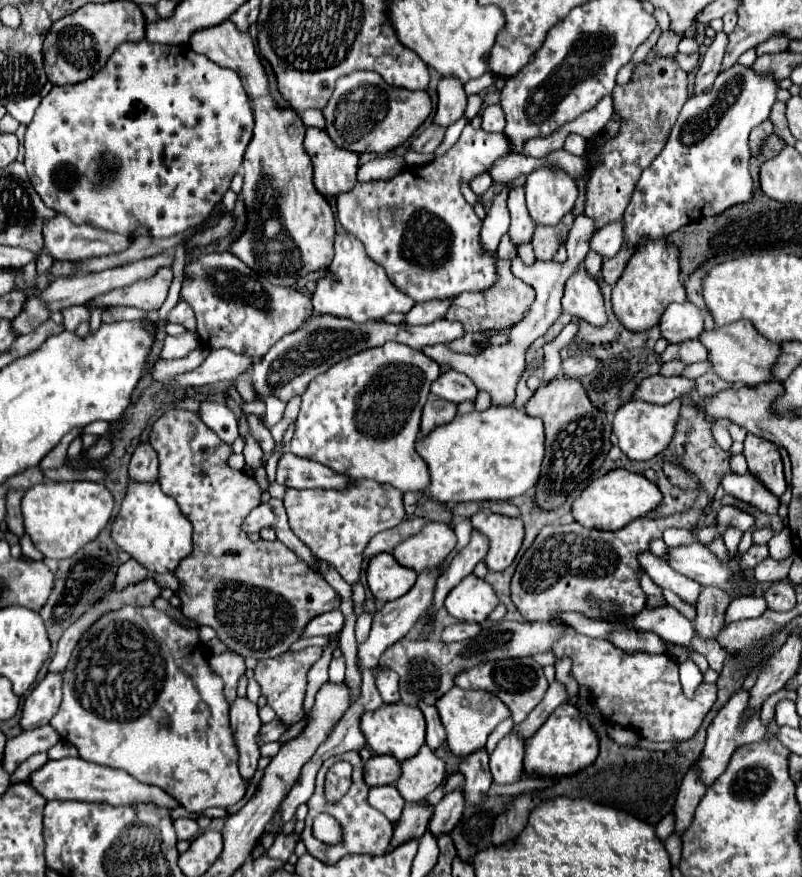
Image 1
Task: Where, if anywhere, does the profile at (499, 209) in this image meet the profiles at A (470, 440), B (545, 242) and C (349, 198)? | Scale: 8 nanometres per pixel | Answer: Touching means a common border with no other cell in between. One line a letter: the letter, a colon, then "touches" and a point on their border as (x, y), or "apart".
A: apart
B: apart
C: touches (482, 242)

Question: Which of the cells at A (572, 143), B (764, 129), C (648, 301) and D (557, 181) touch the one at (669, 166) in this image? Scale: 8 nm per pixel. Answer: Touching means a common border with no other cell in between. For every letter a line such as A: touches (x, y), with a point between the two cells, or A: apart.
A: apart
B: touches (749, 136)
C: touches (650, 238)
D: apart

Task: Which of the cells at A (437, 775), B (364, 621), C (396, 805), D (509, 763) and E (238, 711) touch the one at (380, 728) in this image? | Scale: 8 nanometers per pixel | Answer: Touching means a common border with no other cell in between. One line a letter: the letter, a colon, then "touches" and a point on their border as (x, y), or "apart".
A: touches (413, 755)
B: apart
C: apart
D: apart
E: apart

